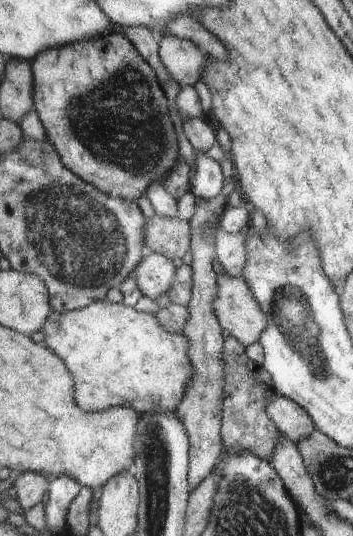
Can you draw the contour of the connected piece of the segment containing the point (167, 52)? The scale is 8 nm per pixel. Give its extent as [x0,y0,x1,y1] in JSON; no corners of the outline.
[161,35,209,88]

